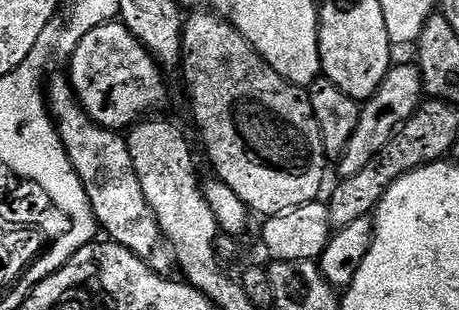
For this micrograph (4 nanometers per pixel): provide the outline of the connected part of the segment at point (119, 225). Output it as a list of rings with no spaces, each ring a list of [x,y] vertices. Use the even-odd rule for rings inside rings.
[[[64,75],[47,84],[47,107],[59,138],[67,150],[67,158],[79,174],[87,198],[93,207],[100,231],[110,241],[122,244],[135,254],[155,274],[163,277],[174,271],[175,257],[153,211],[143,198],[143,186],[139,186],[139,174],[135,174],[135,162],[131,162],[129,141],[120,131],[100,128],[83,110],[73,93],[73,86]],[[50,83],[50,84],[49,84]]]

